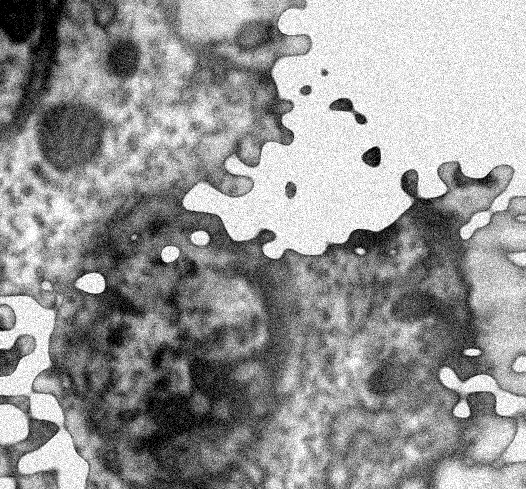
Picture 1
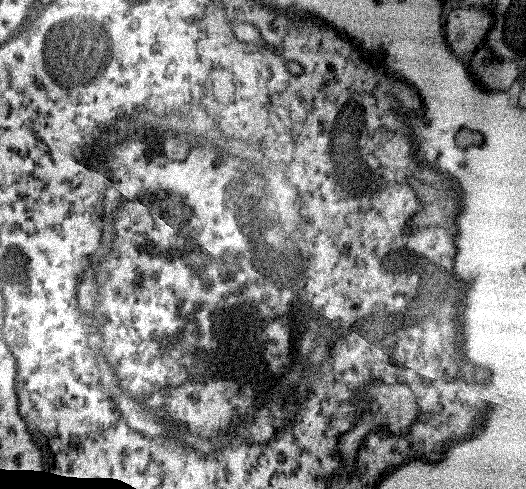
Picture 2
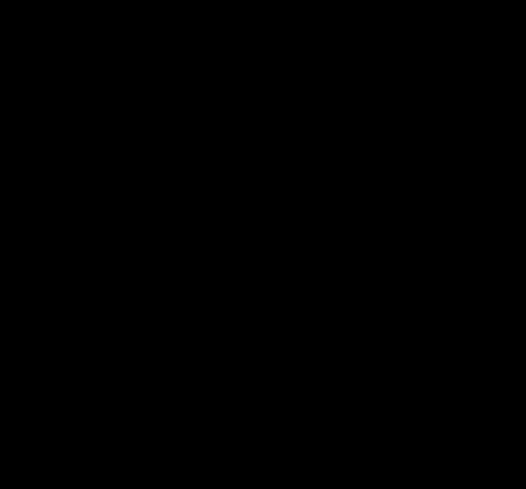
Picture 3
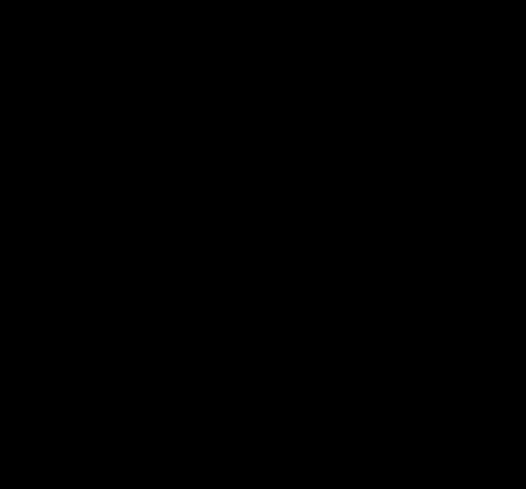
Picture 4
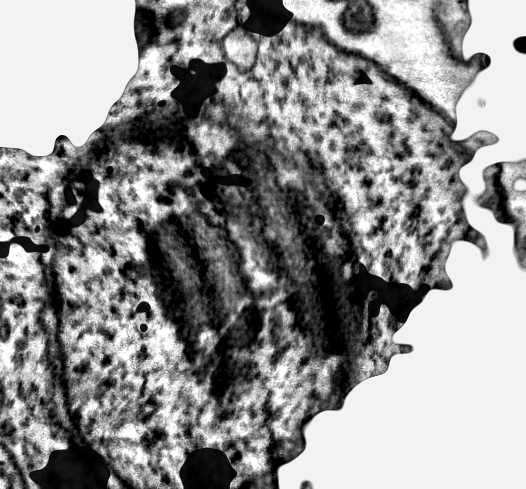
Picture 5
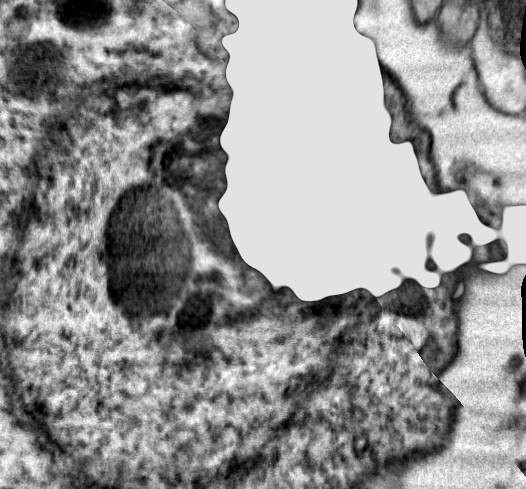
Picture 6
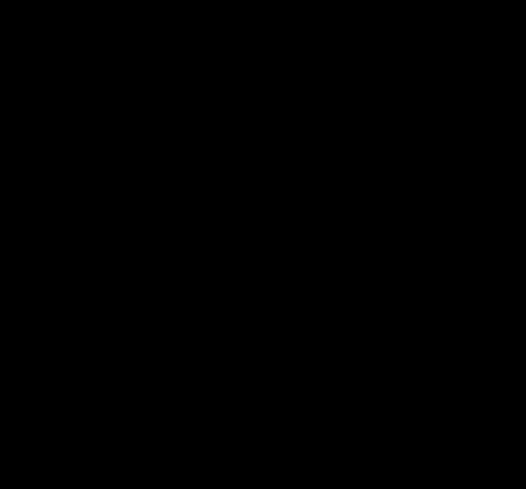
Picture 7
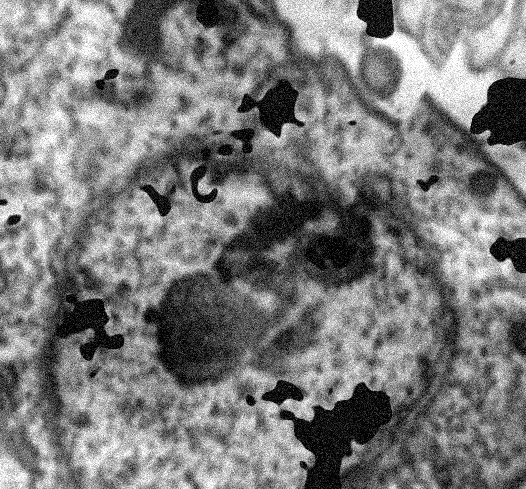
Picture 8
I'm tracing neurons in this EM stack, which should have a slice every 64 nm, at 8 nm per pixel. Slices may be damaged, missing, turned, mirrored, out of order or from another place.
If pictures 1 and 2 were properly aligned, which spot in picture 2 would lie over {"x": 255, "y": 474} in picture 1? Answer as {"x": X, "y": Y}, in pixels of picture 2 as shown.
{"x": 263, "y": 433}

